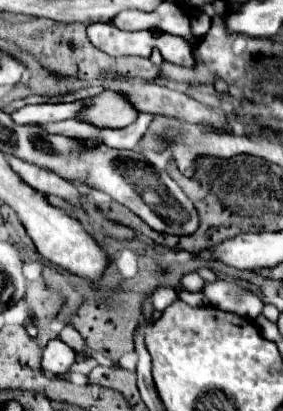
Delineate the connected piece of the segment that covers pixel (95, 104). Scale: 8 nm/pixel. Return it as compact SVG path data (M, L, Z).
M105 90L97 98L91 100L87 108L87 122L95 126L123 128L129 126L139 116L137 108L129 102L125 94L117 94L115 90Z

